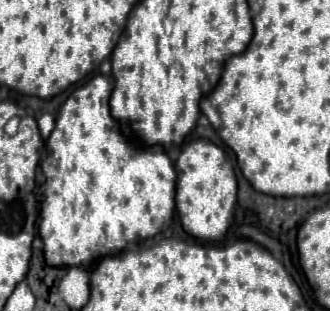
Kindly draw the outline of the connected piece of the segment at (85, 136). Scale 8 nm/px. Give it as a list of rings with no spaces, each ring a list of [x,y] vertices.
[[[96,76],[82,88],[76,88],[64,102],[56,128],[46,140],[46,154],[40,162],[46,182],[40,186],[40,238],[44,243],[44,260],[48,266],[90,266],[98,258],[122,252],[130,242],[154,238],[164,232],[176,212],[176,170],[170,158],[156,148],[142,148],[122,136],[118,122],[110,114],[112,78]]]

